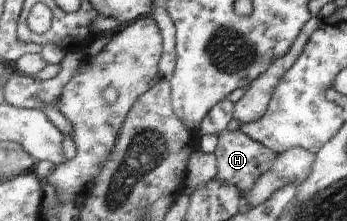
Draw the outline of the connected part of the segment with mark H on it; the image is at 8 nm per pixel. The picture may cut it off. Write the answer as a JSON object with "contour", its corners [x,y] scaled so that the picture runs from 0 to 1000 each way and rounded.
{"contour":[[[692,588],[637,597],[614,697],[625,715],[620,810],[677,842],[695,887],[723,855],[752,787],[778,769],[801,706]]]}

